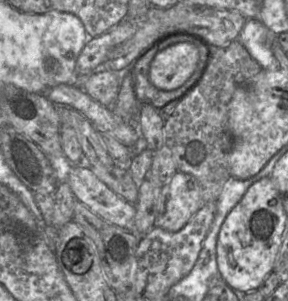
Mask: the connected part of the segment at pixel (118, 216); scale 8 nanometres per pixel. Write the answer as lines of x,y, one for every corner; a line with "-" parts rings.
64,154
60,156
48,156
48,158
56,175
57,185
59,182
68,183
76,199
90,208
98,216
124,229
134,230
136,217
135,204
129,203
111,190
94,174
87,163
73,165

